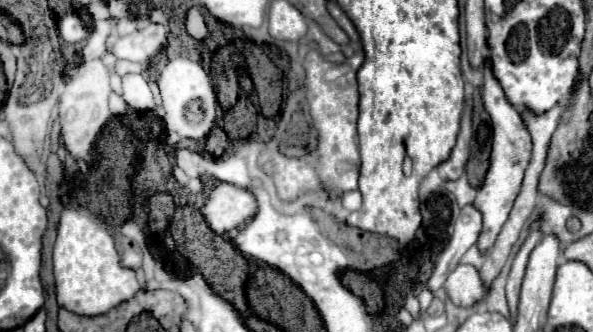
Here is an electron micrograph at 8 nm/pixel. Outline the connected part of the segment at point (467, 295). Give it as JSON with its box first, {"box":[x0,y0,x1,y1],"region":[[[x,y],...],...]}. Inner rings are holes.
{"box":[445,265,491,307],"region":[[[459,265],[445,281],[447,295],[459,307],[473,307],[489,297],[491,287],[487,287],[473,265]]]}

